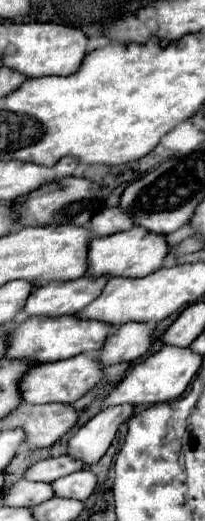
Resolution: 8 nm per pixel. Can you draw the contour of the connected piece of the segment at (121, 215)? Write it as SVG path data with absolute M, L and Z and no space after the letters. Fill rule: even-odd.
M121 208L101 210L97 216L93 216L89 224L89 230L93 232L93 236L109 236L109 234L125 232L129 228L133 228L133 220Z

